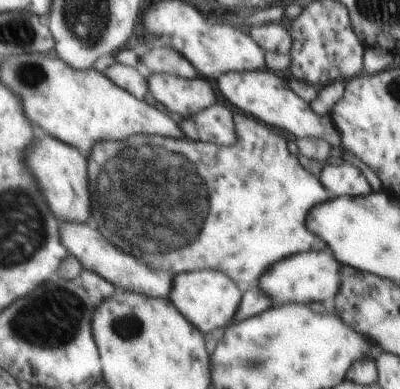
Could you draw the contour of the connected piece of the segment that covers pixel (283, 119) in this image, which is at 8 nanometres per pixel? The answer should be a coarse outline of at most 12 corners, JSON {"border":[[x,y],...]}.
{"border":[[259,69],[219,76],[235,108],[297,139],[341,150],[330,116],[316,115],[287,75]]}

